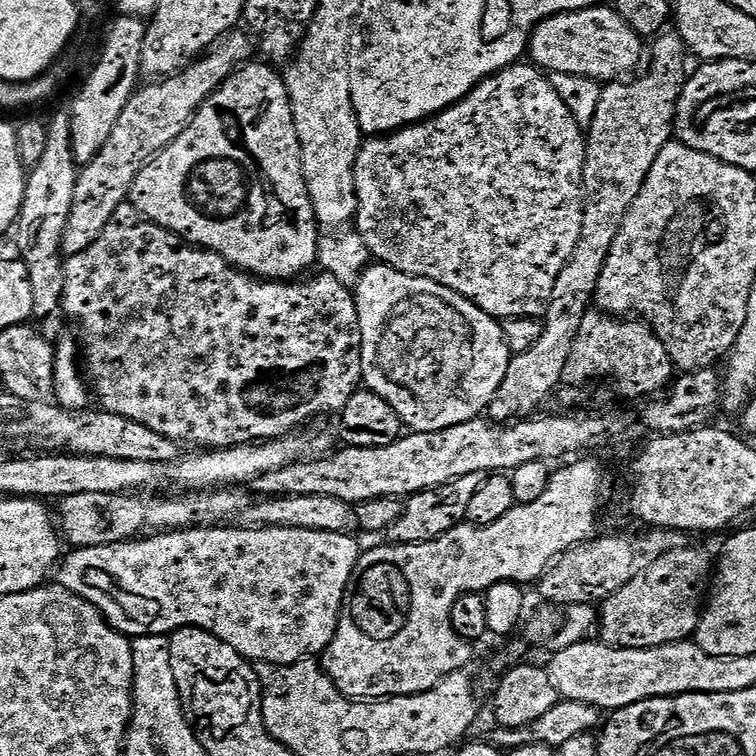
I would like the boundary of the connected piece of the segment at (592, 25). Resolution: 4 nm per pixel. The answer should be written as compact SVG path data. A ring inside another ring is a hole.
M597 6L594 8L583 8L582 10L574 10L573 12L563 12L557 16L549 16L547 20L541 20L539 24L531 29L532 37L528 40L528 48L526 44L526 56L535 67L543 70L545 73L551 74L574 74L581 76L587 80L595 80L597 82L616 82L627 72L632 72L636 68L636 63L640 60L640 55L645 55L646 48L642 45L642 38L630 26L626 26L626 22L622 22L616 13L615 7Z

